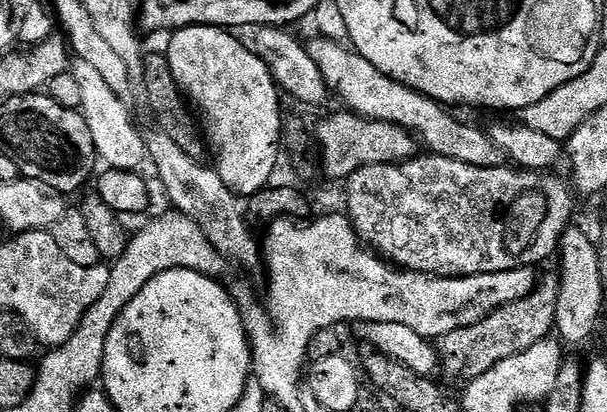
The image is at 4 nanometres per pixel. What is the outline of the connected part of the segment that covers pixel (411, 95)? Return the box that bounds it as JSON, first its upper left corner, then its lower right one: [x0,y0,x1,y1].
[308,36,503,168]

